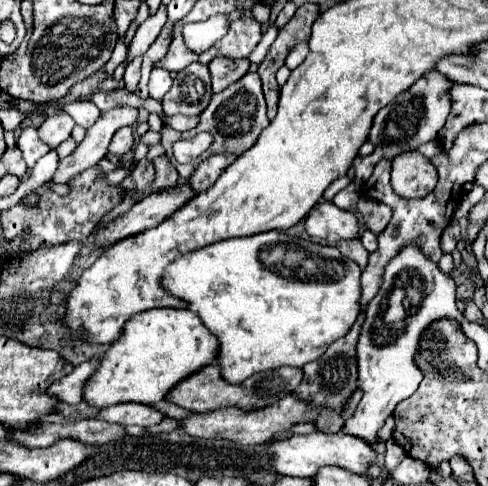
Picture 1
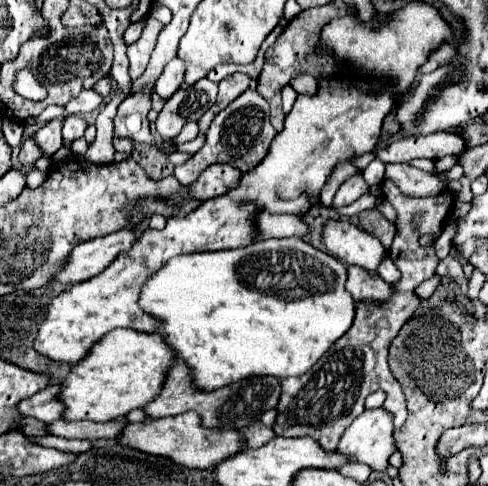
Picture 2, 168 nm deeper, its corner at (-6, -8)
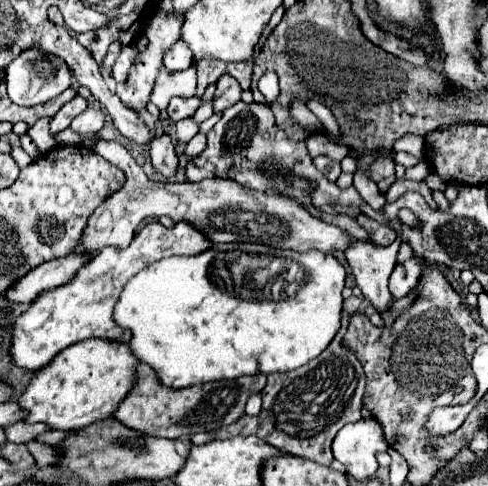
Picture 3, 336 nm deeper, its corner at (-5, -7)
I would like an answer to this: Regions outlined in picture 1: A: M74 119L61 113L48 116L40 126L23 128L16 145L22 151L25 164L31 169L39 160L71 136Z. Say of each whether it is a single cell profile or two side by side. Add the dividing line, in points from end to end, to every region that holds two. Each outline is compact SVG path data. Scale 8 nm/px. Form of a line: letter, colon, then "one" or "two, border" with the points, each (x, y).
A: two, border (39, 126), (39, 137), (50, 149)

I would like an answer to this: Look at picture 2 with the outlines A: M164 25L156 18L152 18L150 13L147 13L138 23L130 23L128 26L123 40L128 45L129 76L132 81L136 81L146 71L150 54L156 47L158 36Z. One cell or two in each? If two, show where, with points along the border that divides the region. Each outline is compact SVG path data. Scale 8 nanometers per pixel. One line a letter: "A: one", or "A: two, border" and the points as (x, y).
A: two, border (151, 17), (145, 22), (138, 38), (128, 45)

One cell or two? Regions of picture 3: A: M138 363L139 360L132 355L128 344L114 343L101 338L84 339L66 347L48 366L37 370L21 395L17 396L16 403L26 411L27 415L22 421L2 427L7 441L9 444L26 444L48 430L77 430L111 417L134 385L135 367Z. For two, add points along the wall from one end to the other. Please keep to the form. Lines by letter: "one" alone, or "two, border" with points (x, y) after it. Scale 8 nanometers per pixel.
A: two, border (21, 421), (28, 423), (41, 422), (48, 429)

